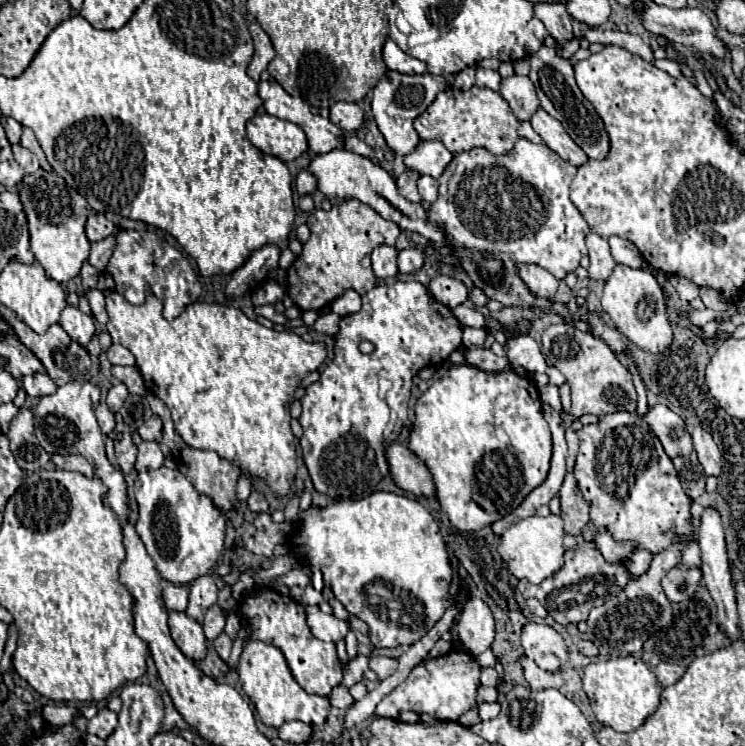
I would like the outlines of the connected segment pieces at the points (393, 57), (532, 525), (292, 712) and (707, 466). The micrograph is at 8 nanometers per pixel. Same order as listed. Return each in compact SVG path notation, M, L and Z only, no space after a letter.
M386 39L384 43L384 49L382 49L382 57L384 57L384 63L388 69L392 71L398 71L398 73L408 73L408 75L414 75L414 73L426 73L426 65L410 55L406 55L392 39Z
M532 515L518 521L500 537L498 553L514 577L540 583L550 575L554 575L558 569L562 569L564 551L566 551L562 545L562 537L564 537L564 525L560 515L548 515L548 517Z
M246 641L244 643L244 651L240 655L238 661L238 679L240 685L244 689L244 693L250 697L250 701L254 703L258 717L264 725L268 727L280 727L286 721L304 721L308 725L322 725L328 717L330 711L330 703L326 697L318 697L318 695L308 695L292 677L290 667L286 663L286 657L282 655L282 651L270 643L262 643L262 641Z
M696 427L696 429L692 429L692 439L694 439L694 449L698 453L698 461L704 467L704 473L718 477L722 455L720 455L718 445L714 443L712 435L708 431L704 431L702 427Z

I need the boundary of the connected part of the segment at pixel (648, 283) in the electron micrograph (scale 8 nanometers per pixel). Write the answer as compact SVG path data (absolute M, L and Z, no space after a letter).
M616 265L610 279L604 285L602 309L610 315L614 325L622 335L626 335L634 345L648 353L664 353L674 341L674 333L666 315L664 295L652 273L644 269L630 269L626 265Z

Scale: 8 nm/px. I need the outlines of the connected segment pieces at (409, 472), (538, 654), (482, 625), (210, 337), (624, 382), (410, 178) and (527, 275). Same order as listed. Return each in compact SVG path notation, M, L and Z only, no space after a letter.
M392 443L386 449L386 457L388 457L388 465L390 465L390 475L394 479L394 483L408 491L414 493L416 497L424 495L424 497L436 497L436 485L434 479L426 467L426 463L414 455L408 447L400 445L400 443Z
M528 623L522 629L522 647L536 665L550 673L564 671L568 663L568 647L564 637L544 623Z
M470 595L460 613L456 617L456 633L468 653L480 655L486 651L494 641L494 617L488 605L480 599Z
M116 293L116 295L108 295L106 297L106 311L108 311L108 317L110 317L106 329L112 335L112 341L124 345L126 349L130 349L130 353L136 357L136 367L140 369L140 373L144 377L146 389L152 395L156 395L158 399L162 399L166 403L166 407L172 413L174 429L180 433L180 437L184 439L184 443L190 445L190 447L194 447L194 449L216 451L220 457L232 461L232 463L238 463L238 467L244 473L258 475L258 477L266 479L266 483L270 485L270 489L276 495L286 495L290 491L290 485L292 485L294 475L296 475L296 447L294 447L294 435L290 431L290 403L294 401L294 389L300 385L300 381L308 373L316 371L322 365L322 361L326 359L326 347L322 343L306 343L296 333L290 333L290 331L266 329L258 321L248 319L240 309L230 307L230 305L224 305L224 303L202 303L202 301L198 301L198 303L192 303L188 307L184 307L184 311L176 319L168 321L162 315L162 301L156 299L156 295L146 295L146 301L142 305L132 305L132 303L126 303L126 297L124 295L118 295Z
M566 323L552 325L542 335L542 353L570 383L570 391L572 391L572 409L570 409L570 413L574 417L582 417L586 413L606 415L606 413L616 413L616 411L636 411L636 389L634 389L634 383L632 383L632 375L616 359L616 355L610 351L610 347L602 339L596 339L590 333L582 333L582 331L566 325Z
M406 169L402 175L396 177L396 185L398 185L400 195L406 197L408 201L414 201L414 203L422 201L422 197L418 195L418 189L416 189L416 181L418 179L420 179L420 173L410 171L410 169Z
M522 263L518 265L518 273L522 277L522 281L528 285L528 289L534 293L534 295L540 295L540 297L554 297L556 293L556 287L558 287L558 281L554 279L554 275L550 275L546 269L534 265L534 263Z

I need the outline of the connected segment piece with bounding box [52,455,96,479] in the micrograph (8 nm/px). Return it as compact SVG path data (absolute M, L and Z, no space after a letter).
M52 455L52 461L54 461L56 467L60 467L60 469L78 471L78 473L86 475L88 479L96 477L96 475L94 475L94 467L92 467L82 455Z

